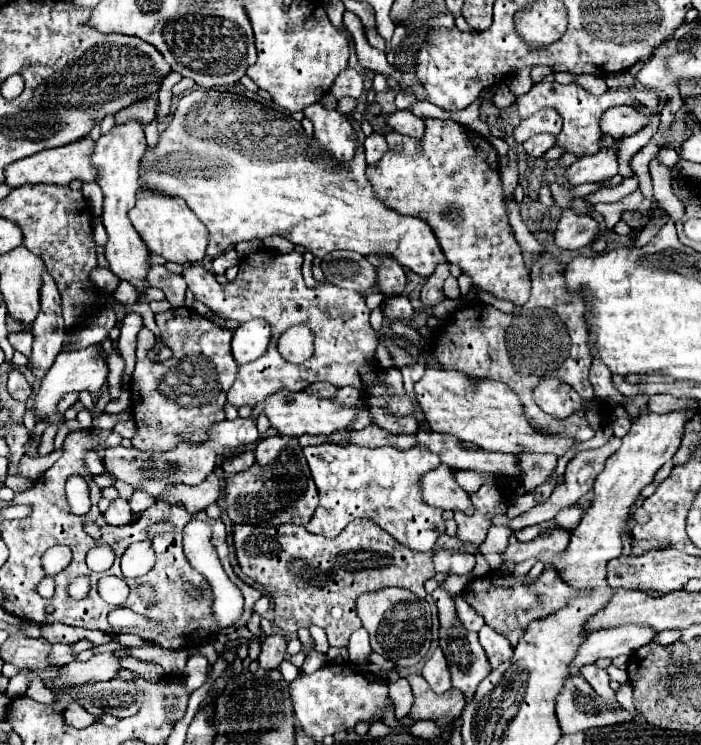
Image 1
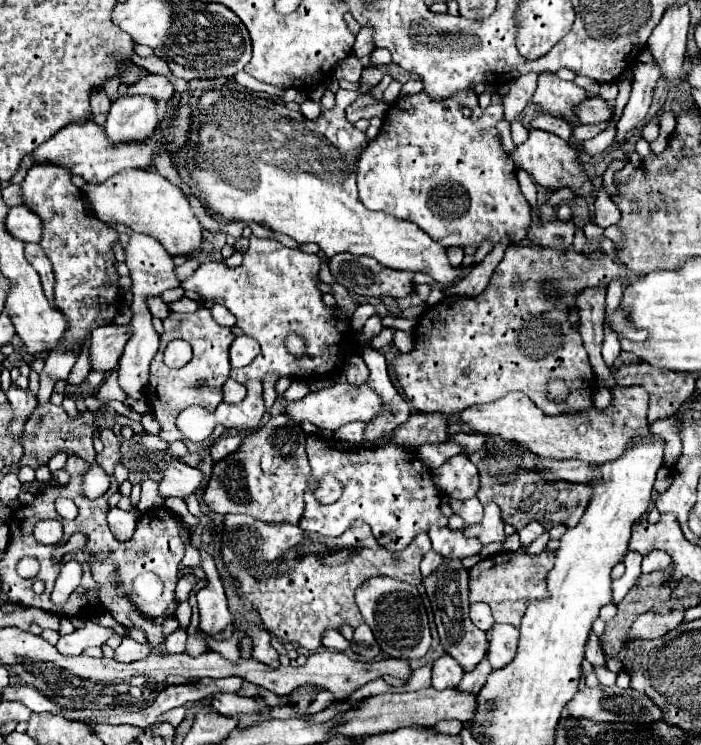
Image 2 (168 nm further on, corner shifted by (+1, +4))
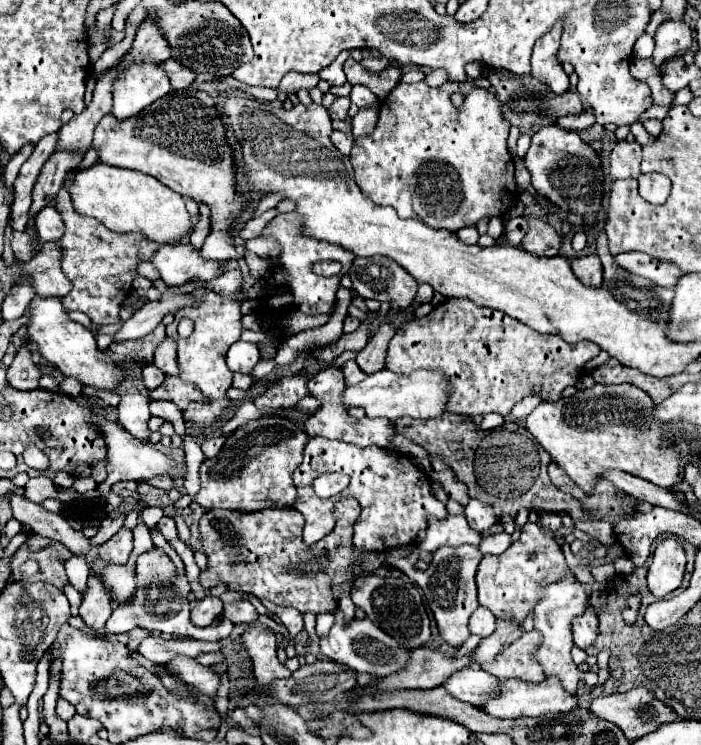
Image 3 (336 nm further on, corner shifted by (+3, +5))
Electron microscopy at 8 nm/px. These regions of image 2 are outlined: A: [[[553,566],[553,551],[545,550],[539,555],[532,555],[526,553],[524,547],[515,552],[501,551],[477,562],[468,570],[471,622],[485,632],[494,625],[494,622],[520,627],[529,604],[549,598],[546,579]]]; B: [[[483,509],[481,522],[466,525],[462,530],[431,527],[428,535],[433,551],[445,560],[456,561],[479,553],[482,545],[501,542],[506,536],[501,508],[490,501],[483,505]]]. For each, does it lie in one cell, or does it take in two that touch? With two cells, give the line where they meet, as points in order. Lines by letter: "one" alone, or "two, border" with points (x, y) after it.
A: two, border (470, 603), (484, 602), (488, 606), (494, 621)
B: two, border (462, 530), (466, 536), (474, 537), (481, 545)

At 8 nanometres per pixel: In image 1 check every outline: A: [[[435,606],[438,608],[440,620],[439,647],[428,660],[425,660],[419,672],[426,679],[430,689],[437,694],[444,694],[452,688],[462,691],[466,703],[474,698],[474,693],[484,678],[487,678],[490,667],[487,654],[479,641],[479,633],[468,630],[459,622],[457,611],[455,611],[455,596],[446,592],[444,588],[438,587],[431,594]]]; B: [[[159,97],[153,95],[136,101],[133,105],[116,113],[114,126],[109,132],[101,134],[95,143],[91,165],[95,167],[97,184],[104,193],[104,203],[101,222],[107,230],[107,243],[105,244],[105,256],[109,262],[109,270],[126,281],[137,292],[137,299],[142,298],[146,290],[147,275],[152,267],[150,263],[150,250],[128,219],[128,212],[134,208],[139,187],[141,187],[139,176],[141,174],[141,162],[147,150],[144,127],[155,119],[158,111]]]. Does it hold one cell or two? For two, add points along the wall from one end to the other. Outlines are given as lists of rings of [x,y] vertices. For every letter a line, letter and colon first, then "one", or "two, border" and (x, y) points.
A: two, border (439, 647), (450, 672), (450, 685), (452, 687)
B: two, border (116, 123), (123, 123), (133, 118), (144, 125)

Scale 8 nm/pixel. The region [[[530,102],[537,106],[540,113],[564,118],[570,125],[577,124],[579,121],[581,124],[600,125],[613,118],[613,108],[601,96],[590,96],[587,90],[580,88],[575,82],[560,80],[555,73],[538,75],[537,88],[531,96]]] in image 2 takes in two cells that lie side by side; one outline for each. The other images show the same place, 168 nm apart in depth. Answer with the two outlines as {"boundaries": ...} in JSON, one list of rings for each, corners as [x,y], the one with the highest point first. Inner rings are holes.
{"boundaries":[[[[542,73],[538,75],[537,88],[530,102],[540,113],[564,118],[573,125],[580,121],[576,115],[577,107],[589,97],[587,90],[575,82],[560,80],[555,73]]],[[[595,95],[577,107],[576,115],[581,124],[600,125],[613,118],[613,108],[601,96]]]]}

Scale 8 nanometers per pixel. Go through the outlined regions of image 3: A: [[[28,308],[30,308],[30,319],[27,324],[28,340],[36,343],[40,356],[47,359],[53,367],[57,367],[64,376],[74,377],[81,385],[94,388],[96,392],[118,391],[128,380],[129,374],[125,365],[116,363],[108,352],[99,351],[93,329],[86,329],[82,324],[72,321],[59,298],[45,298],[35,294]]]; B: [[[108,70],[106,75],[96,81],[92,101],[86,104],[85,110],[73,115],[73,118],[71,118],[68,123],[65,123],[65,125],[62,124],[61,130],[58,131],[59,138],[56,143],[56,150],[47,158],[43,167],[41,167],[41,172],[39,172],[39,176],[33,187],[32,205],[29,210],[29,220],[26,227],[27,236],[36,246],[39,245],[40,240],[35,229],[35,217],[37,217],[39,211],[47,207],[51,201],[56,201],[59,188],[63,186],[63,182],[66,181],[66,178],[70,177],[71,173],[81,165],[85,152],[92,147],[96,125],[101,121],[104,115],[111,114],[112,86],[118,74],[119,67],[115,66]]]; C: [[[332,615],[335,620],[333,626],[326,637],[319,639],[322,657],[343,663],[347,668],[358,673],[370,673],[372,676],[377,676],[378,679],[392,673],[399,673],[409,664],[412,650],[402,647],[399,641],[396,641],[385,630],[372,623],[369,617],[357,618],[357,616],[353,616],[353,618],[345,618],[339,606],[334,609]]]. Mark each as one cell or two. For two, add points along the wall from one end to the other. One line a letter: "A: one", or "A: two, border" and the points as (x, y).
A: one
B: two, border (56, 150), (61, 148), (79, 151), (83, 154)
C: one

